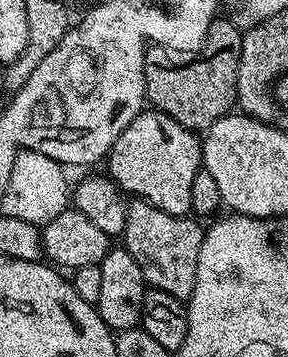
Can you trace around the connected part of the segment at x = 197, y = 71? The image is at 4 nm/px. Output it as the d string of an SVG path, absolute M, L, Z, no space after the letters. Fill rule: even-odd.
M214 19L205 43L192 54L165 46L145 49L145 99L156 111L201 134L219 118L230 115L237 103L236 75L242 29L232 19Z

